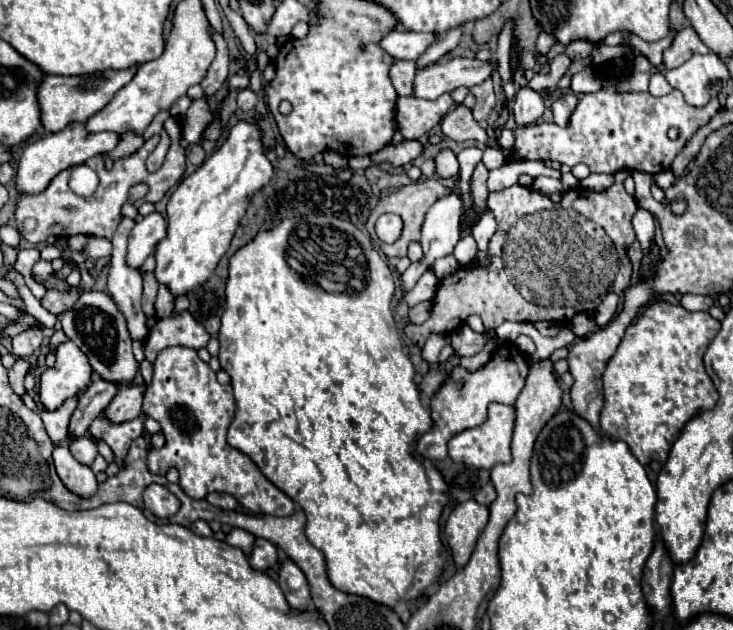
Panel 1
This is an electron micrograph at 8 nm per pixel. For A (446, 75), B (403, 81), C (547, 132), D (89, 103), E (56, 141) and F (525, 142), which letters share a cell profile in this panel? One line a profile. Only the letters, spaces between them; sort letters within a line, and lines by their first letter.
A
B
C F
D
E

